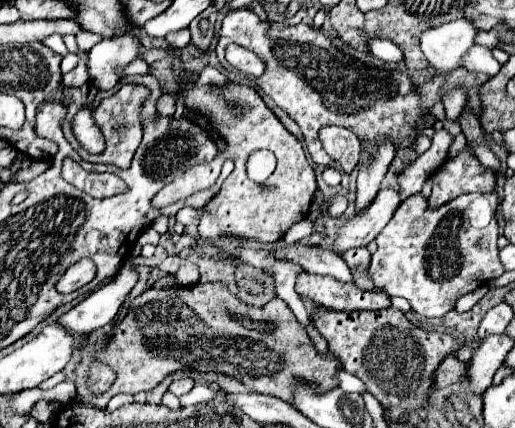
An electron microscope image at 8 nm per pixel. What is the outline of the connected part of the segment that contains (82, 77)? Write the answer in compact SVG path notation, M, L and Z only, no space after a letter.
M77 52L79 56L79 64L77 68L73 68L71 72L67 72L63 76L63 84L65 86L81 86L89 80L89 74L87 74L87 54L85 52Z

